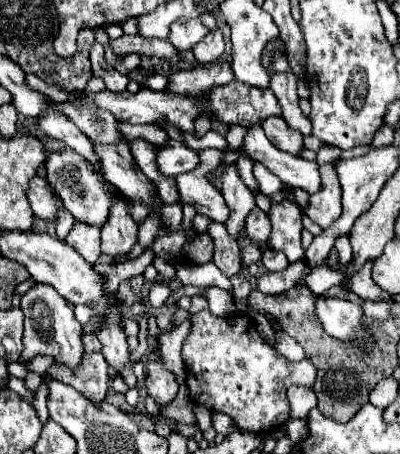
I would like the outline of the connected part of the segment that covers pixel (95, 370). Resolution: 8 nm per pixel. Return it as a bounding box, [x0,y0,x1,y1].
[48,353,110,401]

